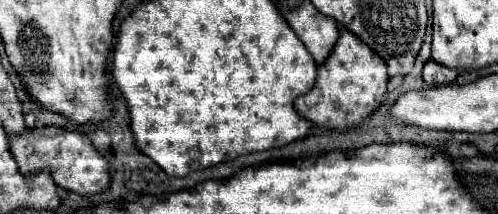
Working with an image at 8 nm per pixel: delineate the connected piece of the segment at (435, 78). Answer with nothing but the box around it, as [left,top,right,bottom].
[423,60,459,86]

